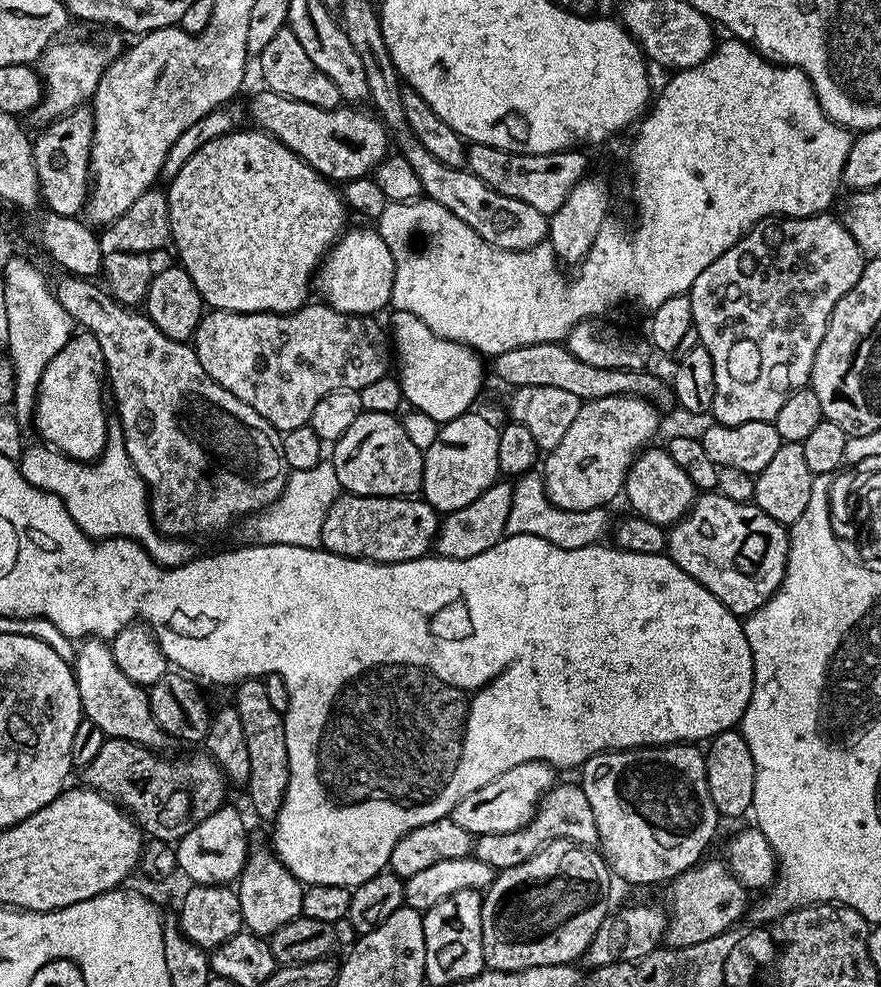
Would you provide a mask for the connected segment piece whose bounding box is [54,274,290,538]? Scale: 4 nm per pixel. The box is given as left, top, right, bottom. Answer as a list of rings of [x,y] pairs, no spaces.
[[[64,274],[61,277],[61,280],[54,284],[54,293],[58,302],[65,308],[67,314],[70,314],[70,318],[75,320],[75,323],[83,331],[92,334],[98,340],[99,345],[102,346],[106,380],[108,376],[109,382],[112,383],[112,392],[116,395],[116,412],[120,415],[118,423],[120,429],[124,432],[126,454],[138,470],[140,477],[143,478],[144,483],[148,485],[152,521],[156,525],[157,531],[169,538],[188,538],[191,537],[192,531],[216,532],[219,528],[226,527],[235,516],[248,518],[253,513],[257,513],[260,509],[274,503],[282,494],[290,471],[282,450],[282,434],[280,431],[277,428],[272,428],[270,422],[266,422],[266,418],[262,418],[262,414],[258,414],[258,410],[246,406],[246,402],[242,402],[242,398],[234,398],[234,394],[230,394],[230,390],[218,386],[218,382],[214,382],[214,378],[210,378],[210,374],[206,374],[206,370],[202,370],[202,362],[198,362],[195,347],[191,343],[166,338],[166,334],[162,334],[162,330],[158,330],[158,326],[154,326],[154,322],[148,319],[147,315],[140,313],[139,316],[135,307],[115,300],[111,292],[105,290],[99,283],[97,283],[98,285],[92,284],[96,282],[71,274]]]

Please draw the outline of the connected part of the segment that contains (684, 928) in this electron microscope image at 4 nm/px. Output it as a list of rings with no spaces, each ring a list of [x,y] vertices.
[[[705,859],[703,862],[678,874],[670,882],[672,901],[666,904],[668,928],[663,943],[670,948],[698,946],[698,942],[710,942],[718,934],[730,932],[741,923],[748,908],[749,889],[734,878],[727,863]]]

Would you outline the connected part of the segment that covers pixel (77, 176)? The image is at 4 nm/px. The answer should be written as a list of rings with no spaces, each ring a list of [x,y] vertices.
[[[88,106],[53,120],[43,129],[40,137],[32,140],[34,170],[40,183],[40,199],[47,211],[63,216],[79,217],[85,211],[90,191],[92,170],[92,143],[94,142],[94,118]]]

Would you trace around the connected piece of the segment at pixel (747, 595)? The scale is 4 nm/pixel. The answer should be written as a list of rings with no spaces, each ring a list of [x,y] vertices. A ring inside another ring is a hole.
[[[713,490],[697,495],[688,513],[667,529],[666,555],[683,572],[690,574],[690,578],[710,590],[710,594],[714,594],[714,598],[718,598],[718,602],[726,606],[726,610],[730,610],[735,616],[747,618],[758,611],[774,593],[780,591],[788,561],[788,533],[789,529],[774,522],[770,514],[762,514],[755,502],[730,502],[730,498]]]

